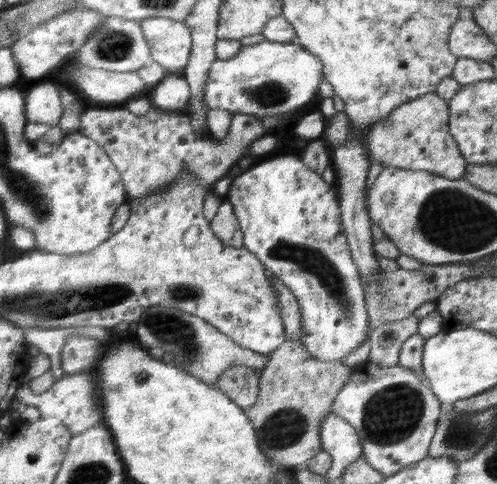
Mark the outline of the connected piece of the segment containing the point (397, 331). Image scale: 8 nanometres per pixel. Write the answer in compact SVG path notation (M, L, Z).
M412 314L408 318L374 327L369 334L370 352L367 361L380 368L398 365L400 348L408 337L418 332L418 321Z

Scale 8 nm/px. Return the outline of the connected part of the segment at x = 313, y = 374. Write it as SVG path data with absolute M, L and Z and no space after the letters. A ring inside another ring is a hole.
M286 340L280 348L277 348L274 352L268 354L268 361L266 361L266 365L264 365L264 370L262 370L260 376L257 401L250 407L250 409L245 410L245 414L252 420L252 424L254 428L256 428L257 440L262 448L262 451L266 451L262 452L262 455L265 455L266 459L269 459L270 462L277 464L278 466L299 467L308 463L312 458L321 453L323 451L321 425L323 424L323 420L331 414L334 400L336 400L338 394L341 393L342 388L346 385L346 382L349 382L350 378L353 377L353 373L354 367L346 366L342 363L342 361L334 360L332 362L322 362L322 360L314 358L314 356L306 350L301 341Z

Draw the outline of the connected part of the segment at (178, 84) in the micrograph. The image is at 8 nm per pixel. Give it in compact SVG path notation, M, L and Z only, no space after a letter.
M169 73L154 87L154 94L149 100L151 106L164 111L186 112L190 102L190 87L183 76Z

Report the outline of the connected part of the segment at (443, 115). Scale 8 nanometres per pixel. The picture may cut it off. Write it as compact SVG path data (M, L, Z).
M436 92L398 106L389 118L376 122L364 136L370 164L380 163L382 168L427 170L437 175L444 175L446 178L462 179L469 162L462 157L454 137L450 134L448 120L450 120L448 100Z

